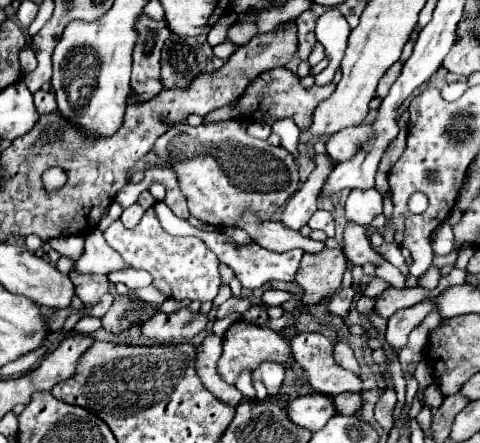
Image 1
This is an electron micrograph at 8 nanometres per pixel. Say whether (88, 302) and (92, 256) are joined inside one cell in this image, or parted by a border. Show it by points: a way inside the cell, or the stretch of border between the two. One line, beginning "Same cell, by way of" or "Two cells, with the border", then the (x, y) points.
Two cells, with the border (72, 271), (83, 274), (101, 273), (109, 276)

